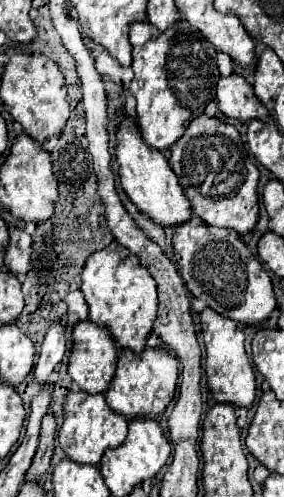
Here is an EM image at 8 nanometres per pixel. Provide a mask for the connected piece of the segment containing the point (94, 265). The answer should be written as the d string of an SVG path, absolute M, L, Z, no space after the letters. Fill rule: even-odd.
M114 240L104 250L90 254L82 270L80 290L88 304L90 320L108 328L110 336L120 348L128 348L132 352L142 352L146 348L146 340L156 320L158 294L154 280L150 280L150 274L146 274L130 250Z

